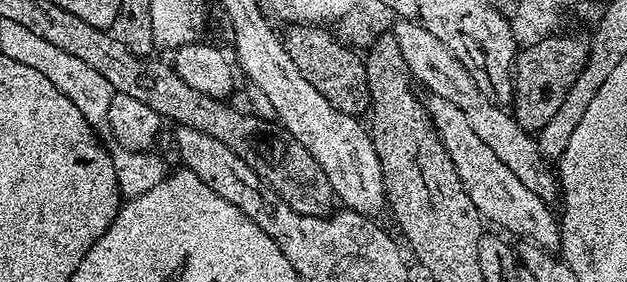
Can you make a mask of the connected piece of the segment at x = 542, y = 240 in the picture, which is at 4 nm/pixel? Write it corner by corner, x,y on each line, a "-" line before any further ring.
434,99
431,104
431,115
433,125
437,128
437,133
441,136
443,146
455,162
455,174
459,174
459,182
463,182
463,190
467,190
467,198
475,202
479,214
486,221
498,224
506,233
514,232
517,236
522,236
522,241
537,244
540,248
557,250
561,247
561,230
558,217
553,216
553,208
539,198
539,194
523,186
519,178
515,176
499,160
495,150
471,130
471,122
467,122
467,114
459,110
452,102

